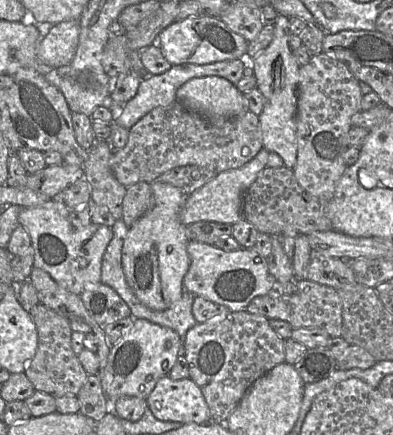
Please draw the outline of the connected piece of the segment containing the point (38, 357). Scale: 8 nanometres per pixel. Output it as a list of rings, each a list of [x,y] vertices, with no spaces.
[[[39,303],[30,310],[30,315],[36,325],[38,347],[35,356],[25,370],[25,374],[32,382],[35,390],[43,391],[61,397],[77,396],[84,386],[88,373],[83,368],[71,346],[70,320]]]

